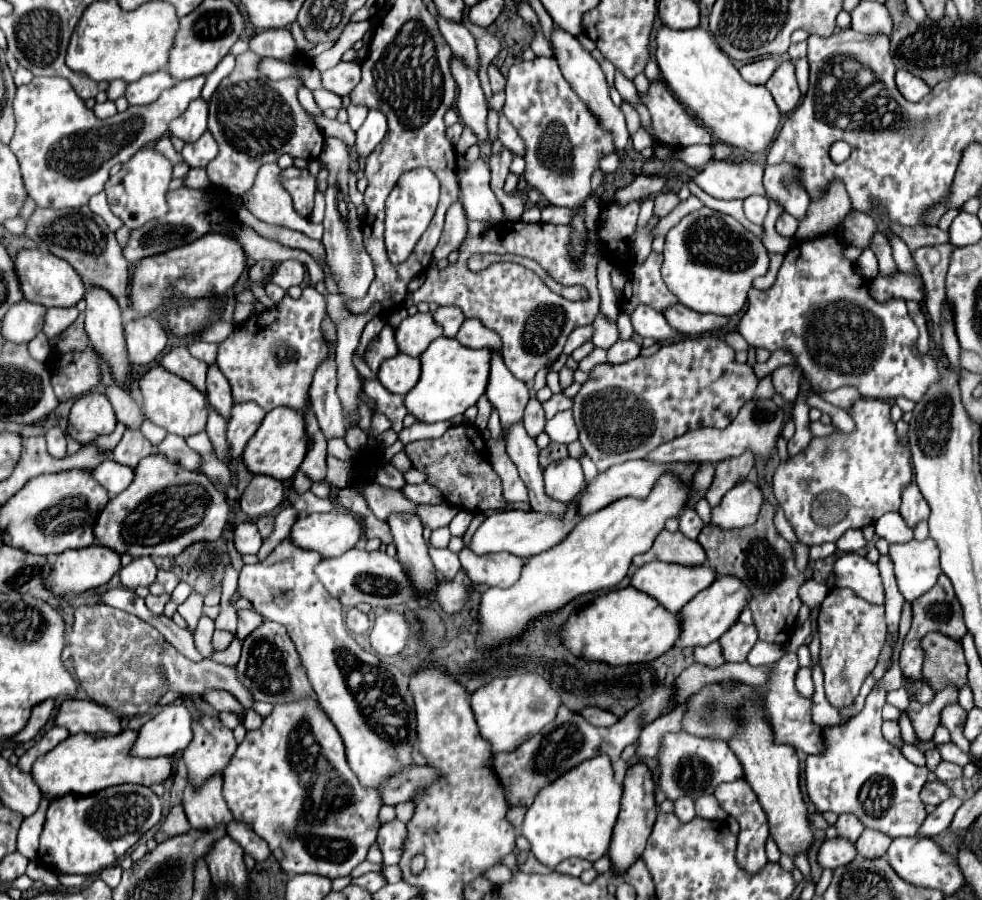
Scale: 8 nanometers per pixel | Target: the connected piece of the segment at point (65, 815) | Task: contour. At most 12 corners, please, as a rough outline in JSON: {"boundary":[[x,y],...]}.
{"boundary":[[143,785],[49,803],[43,867],[91,875],[159,821]]}

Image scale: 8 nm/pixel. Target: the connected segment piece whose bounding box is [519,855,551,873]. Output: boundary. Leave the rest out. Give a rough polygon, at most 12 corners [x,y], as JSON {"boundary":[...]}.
{"boundary":[[533,855],[525,865],[519,865],[525,873],[549,873],[549,867],[541,865]]}

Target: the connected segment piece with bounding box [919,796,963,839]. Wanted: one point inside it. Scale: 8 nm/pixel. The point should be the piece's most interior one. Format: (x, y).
(940, 819)

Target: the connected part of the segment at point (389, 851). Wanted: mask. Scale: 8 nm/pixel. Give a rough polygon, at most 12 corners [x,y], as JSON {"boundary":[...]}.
{"boundary":[[393,819],[381,825],[377,845],[385,865],[397,865],[405,823]]}

